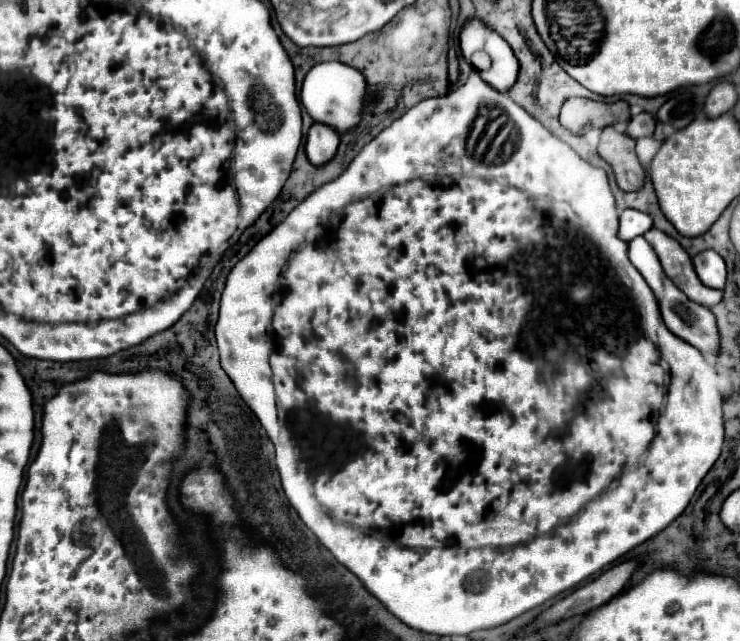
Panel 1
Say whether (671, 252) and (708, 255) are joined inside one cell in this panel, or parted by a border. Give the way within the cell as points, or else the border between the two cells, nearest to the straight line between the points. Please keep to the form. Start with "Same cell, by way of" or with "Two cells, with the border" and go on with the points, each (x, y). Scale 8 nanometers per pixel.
Two cells, with the border (692, 258), (700, 282), (708, 288), (723, 290)

